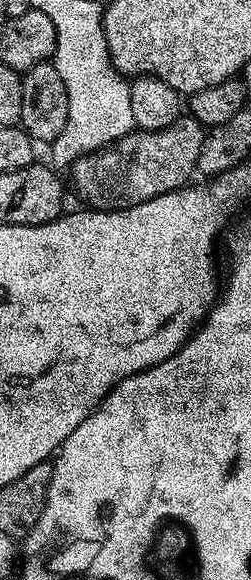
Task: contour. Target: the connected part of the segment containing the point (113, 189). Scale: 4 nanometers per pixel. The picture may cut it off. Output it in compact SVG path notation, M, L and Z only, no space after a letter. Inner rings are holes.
M190 113L180 114L159 131L133 130L102 151L82 155L69 168L71 183L88 208L97 211L124 211L153 197L186 187L196 174L205 128Z

